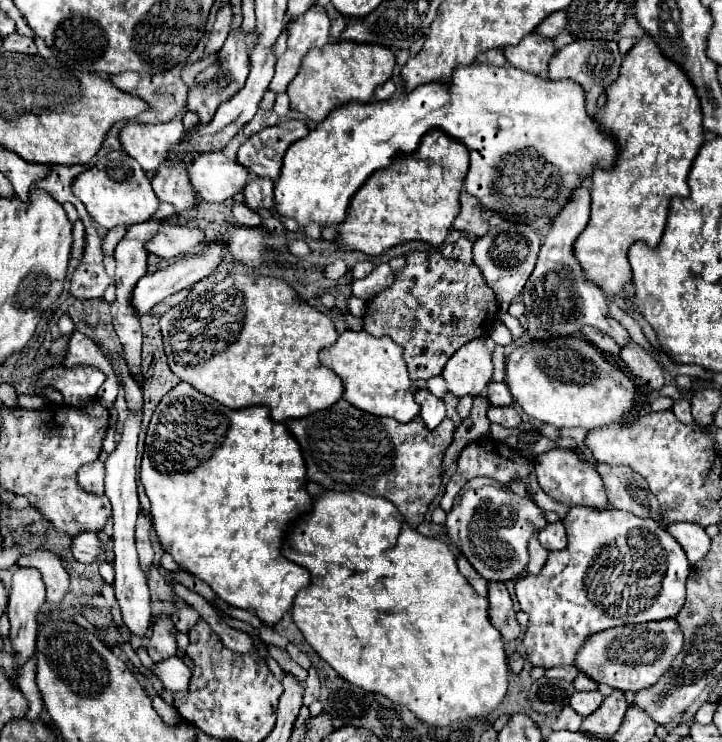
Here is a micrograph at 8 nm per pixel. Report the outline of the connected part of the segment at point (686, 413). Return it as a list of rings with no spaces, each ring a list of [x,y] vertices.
[[[679,399],[679,401],[675,401],[675,405],[673,405],[673,413],[677,415],[677,419],[679,419],[681,423],[691,425],[691,427],[701,427],[701,425],[695,423],[695,419],[693,419],[693,415],[691,415],[691,405],[689,405],[687,399]]]

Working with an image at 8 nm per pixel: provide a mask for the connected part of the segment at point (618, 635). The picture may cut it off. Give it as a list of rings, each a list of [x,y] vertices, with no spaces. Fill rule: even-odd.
[[[675,617],[639,625],[623,625],[613,627],[601,633],[595,633],[583,643],[575,667],[587,673],[593,681],[605,683],[611,689],[623,691],[641,691],[653,687],[661,681],[665,673],[669,673],[673,659],[683,649],[683,631]]]

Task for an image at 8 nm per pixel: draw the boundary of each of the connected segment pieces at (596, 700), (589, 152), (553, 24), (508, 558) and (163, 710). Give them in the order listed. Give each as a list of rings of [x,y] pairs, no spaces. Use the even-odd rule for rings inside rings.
[[[577,691],[573,697],[571,697],[571,707],[575,709],[575,711],[579,711],[581,715],[589,715],[589,713],[593,713],[599,705],[601,705],[601,701],[603,701],[603,695],[599,693],[599,691]]]
[[[467,65],[457,67],[449,83],[421,85],[405,97],[393,97],[389,101],[375,103],[349,103],[337,107],[319,127],[307,137],[291,143],[283,159],[281,175],[275,181],[275,205],[279,217],[297,221],[299,227],[317,223],[321,227],[339,225],[347,215],[347,207],[355,191],[367,181],[367,177],[383,167],[389,167],[391,157],[397,153],[411,153],[419,147],[421,137],[431,129],[441,129],[447,135],[463,141],[469,149],[469,175],[464,189],[477,197],[495,215],[501,215],[505,223],[525,225],[537,233],[547,233],[555,215],[567,207],[573,191],[589,181],[593,171],[611,169],[619,159],[619,149],[609,133],[603,133],[601,125],[587,115],[585,91],[571,79],[551,81],[537,75],[519,71],[511,65]]]
[[[557,11],[557,13],[549,15],[535,31],[541,33],[543,37],[557,37],[565,29],[567,29],[567,15],[565,15],[565,11]]]
[[[495,483],[465,491],[455,501],[445,527],[449,529],[449,541],[469,559],[483,579],[505,583],[519,579],[527,569],[529,539],[547,527],[547,519],[531,495],[519,497],[507,485]]]
[[[155,695],[155,697],[151,697],[151,699],[153,699],[155,711],[163,717],[163,721],[165,721],[167,725],[177,725],[177,719],[171,719],[171,717],[173,717],[173,709],[171,709],[159,695]]]

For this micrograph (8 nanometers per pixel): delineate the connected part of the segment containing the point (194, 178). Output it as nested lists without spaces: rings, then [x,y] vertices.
[[[223,151],[197,155],[187,171],[193,191],[209,203],[231,199],[235,193],[241,193],[251,179],[247,167],[227,159]]]

